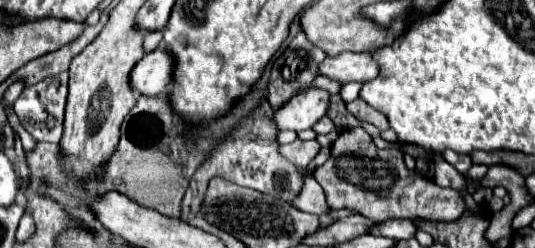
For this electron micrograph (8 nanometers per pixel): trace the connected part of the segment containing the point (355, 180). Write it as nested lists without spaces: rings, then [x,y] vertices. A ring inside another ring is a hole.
[[[362,126],[348,128],[336,138],[328,160],[314,170],[314,178],[324,190],[328,208],[356,210],[370,220],[428,218],[450,222],[464,212],[464,200],[456,190],[440,188],[418,176],[414,170],[408,170],[404,166],[404,154],[398,148],[376,148]]]

